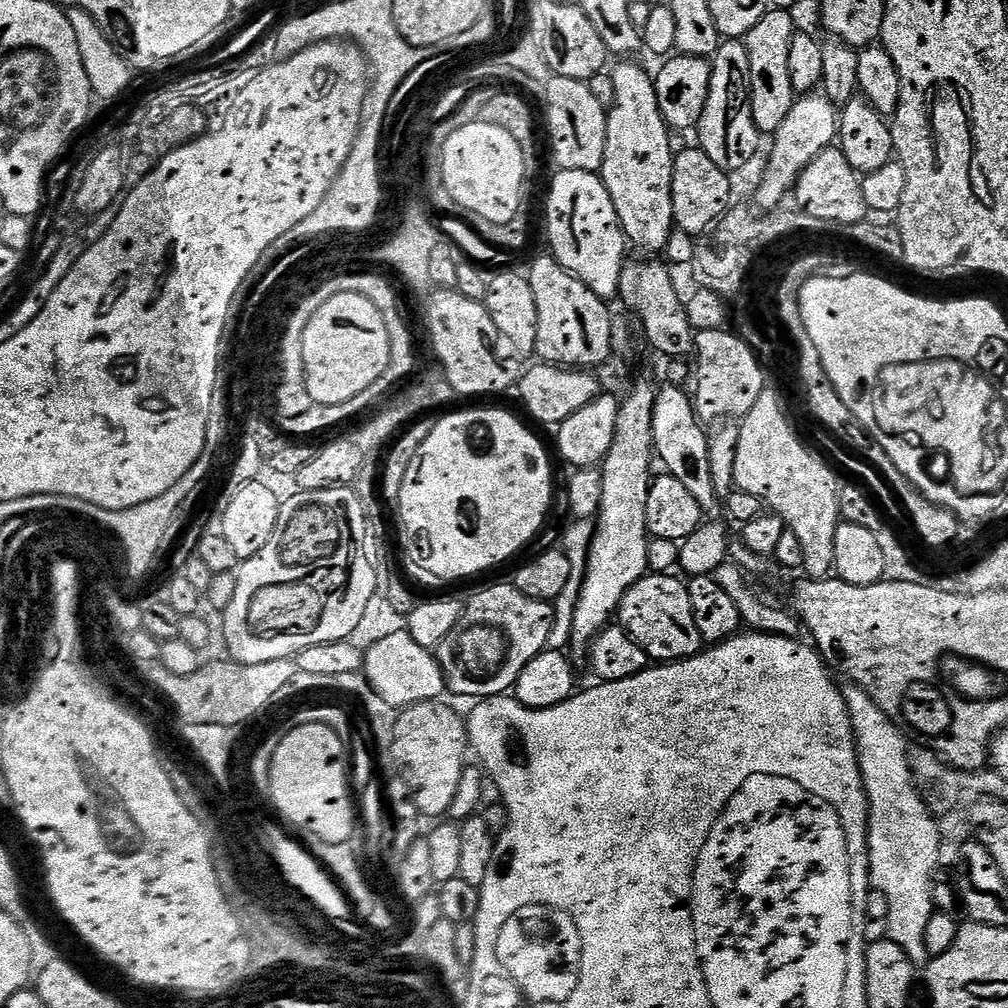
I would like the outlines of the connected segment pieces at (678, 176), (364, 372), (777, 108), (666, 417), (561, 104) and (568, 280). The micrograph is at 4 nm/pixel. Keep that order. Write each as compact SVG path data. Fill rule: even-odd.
M699 146L684 148L675 153L672 162L672 205L677 229L689 232L692 238L708 231L729 208L733 207L732 180L729 173L717 166Z
M334 294L318 306L302 334L302 362L313 404L350 402L354 394L362 394L362 390L378 382L390 363L391 353L390 334L386 334L386 322L382 322L378 306L362 294Z
M772 8L742 40L750 58L750 102L754 122L761 134L775 134L778 126L786 122L786 114L790 114L792 105L798 99L798 93L791 86L789 69L791 40L798 31L792 16L791 11Z
M665 383L656 393L654 406L654 422L652 423L652 443L657 459L662 460L666 466L665 471L674 476L682 486L698 501L698 506L702 506L705 517L715 517L716 511L721 511L722 500L714 490L713 475L710 474L710 458L708 457L708 437L709 433L705 430L703 423L696 415L696 407L691 395L684 388L674 387L672 384Z
M551 75L543 98L546 120L556 168L564 171L582 170L599 173L604 165L606 134L608 133L607 107L590 93L585 81Z
M545 254L526 268L530 290L534 290L534 302L538 305L538 342L535 355L545 364L559 364L566 368L596 370L612 355L612 318L609 305L601 300L586 282L556 261L555 256Z

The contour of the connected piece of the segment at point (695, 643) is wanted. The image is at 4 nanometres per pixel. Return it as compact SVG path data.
M645 574L638 583L630 586L630 590L626 590L620 603L619 627L632 635L634 642L646 650L652 662L688 660L700 655L705 647L694 622L694 606L690 606L687 583L674 577L672 574Z

